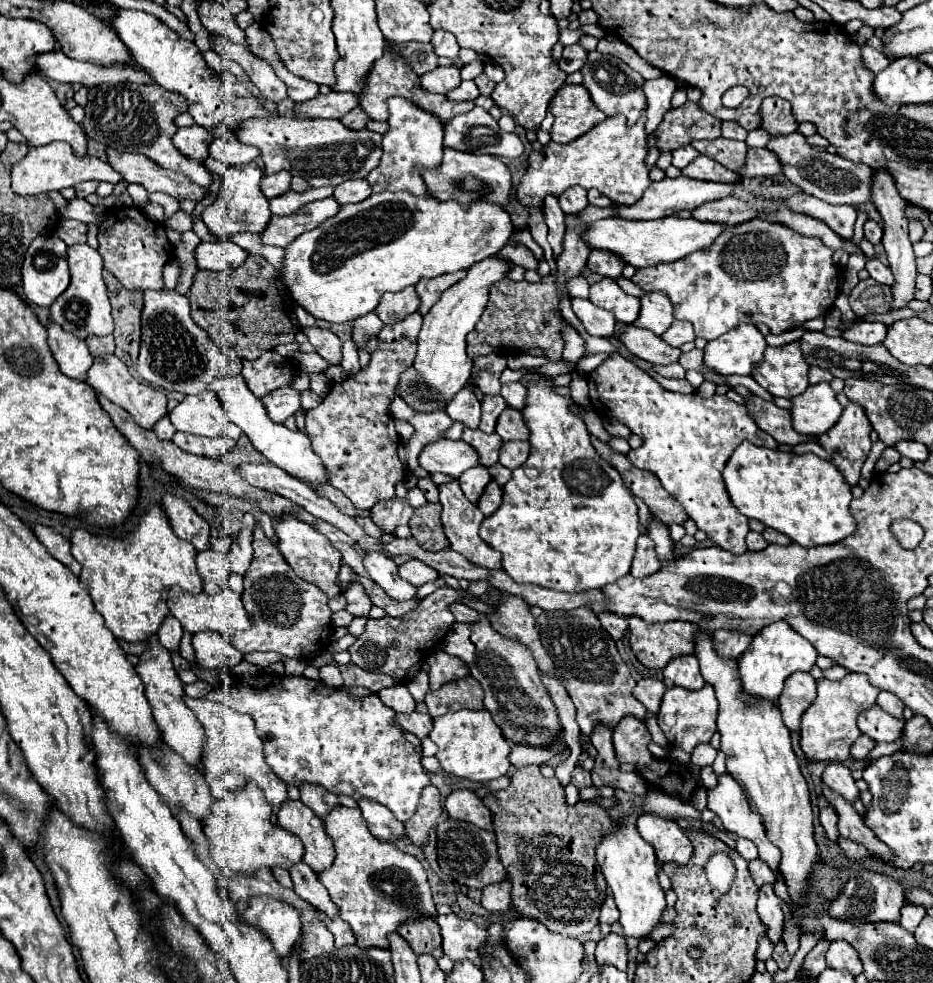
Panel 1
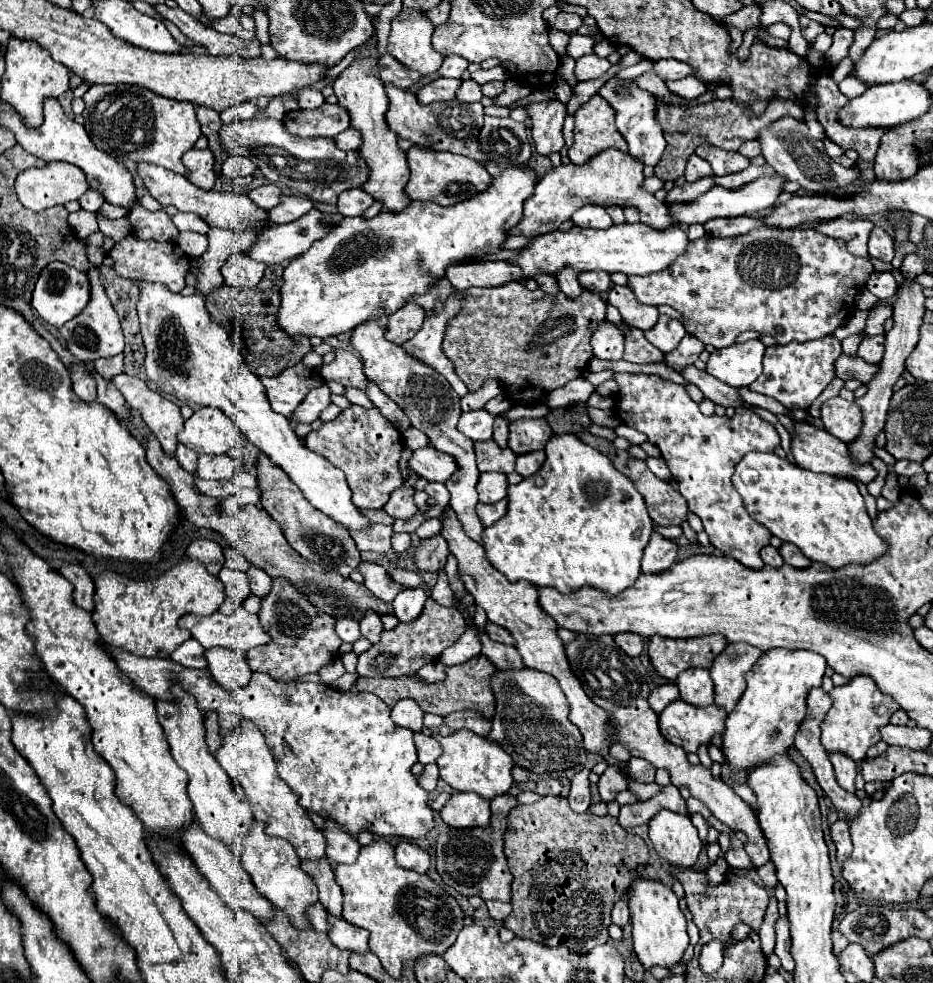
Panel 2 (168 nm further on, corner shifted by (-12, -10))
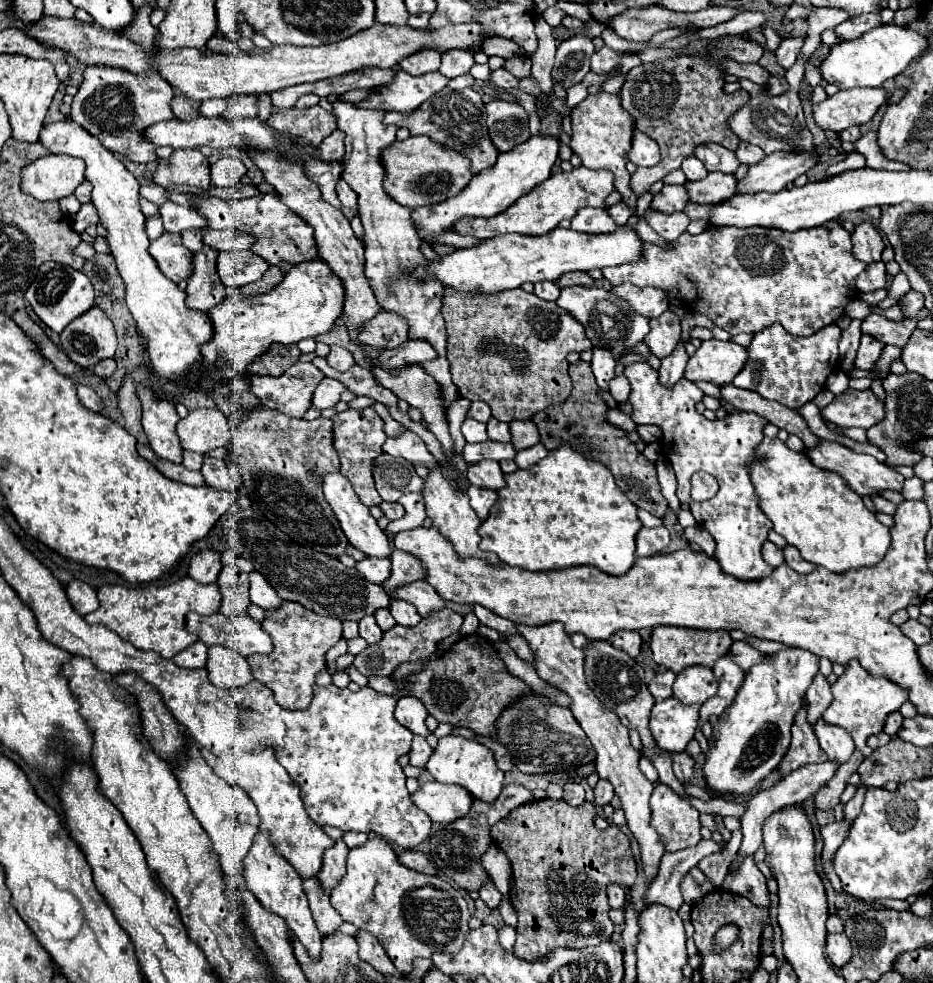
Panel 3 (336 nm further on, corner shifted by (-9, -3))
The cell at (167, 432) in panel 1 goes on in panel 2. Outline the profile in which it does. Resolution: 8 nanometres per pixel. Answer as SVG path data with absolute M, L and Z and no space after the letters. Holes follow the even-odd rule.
M179 443L179 447L177 447L177 453L175 453L175 459L181 463L181 467L185 469L185 471L189 471L189 473L195 473L197 471L197 453L195 451L189 451L185 445L181 445Z

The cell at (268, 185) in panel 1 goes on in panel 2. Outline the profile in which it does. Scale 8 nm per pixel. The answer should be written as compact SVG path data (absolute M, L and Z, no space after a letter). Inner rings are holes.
M269 183L269 185L261 185L261 187L253 189L253 191L249 191L247 197L249 197L255 205L259 205L261 209L267 209L267 211L269 211L269 209L273 209L275 205L279 205L281 191L279 191L273 183Z

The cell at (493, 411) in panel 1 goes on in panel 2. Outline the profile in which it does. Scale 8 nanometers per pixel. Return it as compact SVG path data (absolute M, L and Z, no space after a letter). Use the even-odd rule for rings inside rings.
M495 417L493 441L497 441L499 447L507 447L507 435L509 435L509 423L503 417Z

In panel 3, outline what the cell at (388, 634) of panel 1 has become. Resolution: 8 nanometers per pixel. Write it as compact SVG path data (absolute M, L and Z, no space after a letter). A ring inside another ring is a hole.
M442 608L432 612L430 616L424 616L414 628L406 628L396 624L394 628L386 630L382 640L378 644L368 646L366 650L362 650L356 658L354 658L354 666L358 668L358 672L362 672L364 676L390 676L402 662L418 662L418 660L426 660L428 656L432 656L436 652L436 644L452 634L456 634L462 626L462 616L452 612L450 608Z

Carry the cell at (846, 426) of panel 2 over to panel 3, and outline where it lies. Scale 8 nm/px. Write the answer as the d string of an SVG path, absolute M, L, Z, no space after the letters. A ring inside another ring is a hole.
M848 390L822 408L822 418L840 428L858 426L868 430L884 418L884 404L878 402L872 390Z

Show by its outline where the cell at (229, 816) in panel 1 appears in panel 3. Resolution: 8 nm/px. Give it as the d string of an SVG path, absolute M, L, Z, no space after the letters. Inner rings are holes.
M258 832L254 836L252 848L248 850L244 858L244 878L246 878L246 888L262 902L262 906L282 916L288 928L294 932L296 940L300 940L306 946L312 958L318 958L322 936L318 936L318 928L314 924L314 918L310 916L310 906L302 890L302 880L298 872L294 872L294 868L278 856L278 850L274 848L274 842L270 840L270 832Z

